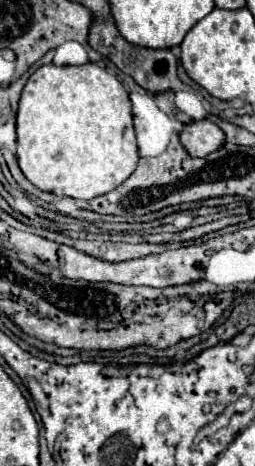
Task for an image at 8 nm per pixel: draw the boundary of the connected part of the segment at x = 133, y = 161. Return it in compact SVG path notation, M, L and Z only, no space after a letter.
M98 64L40 66L26 82L16 114L18 164L42 192L92 200L120 186L138 166L132 104L120 80Z

